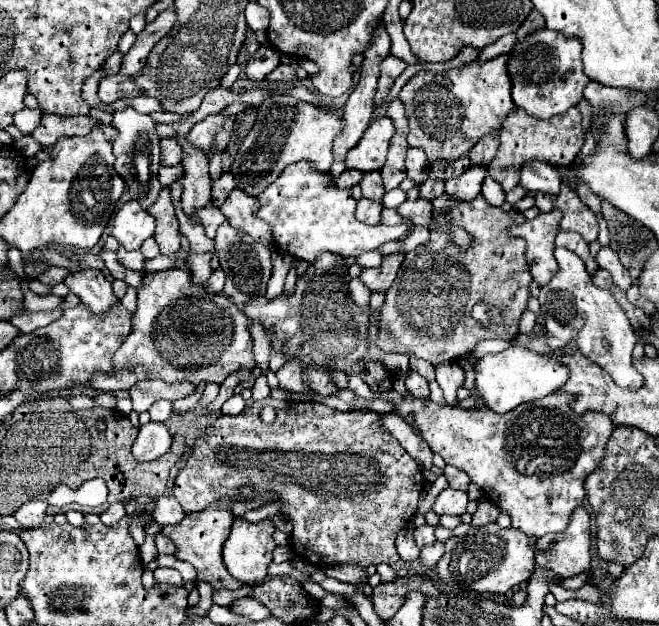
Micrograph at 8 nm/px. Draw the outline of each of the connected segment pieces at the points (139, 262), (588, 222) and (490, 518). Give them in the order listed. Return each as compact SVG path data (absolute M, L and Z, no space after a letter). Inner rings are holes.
M119 248L117 250L117 260L125 266L125 268L129 268L129 270L143 270L143 264L145 264L145 260L143 260L143 254L139 252L139 250L125 250L125 248Z
M565 184L559 196L551 194L537 194L537 208L541 212L549 212L553 208L563 210L563 230L577 232L583 236L585 242L593 242L599 236L599 224L595 214L579 200L579 196Z
M481 502L477 512L473 514L473 522L471 526L485 526L489 522L495 522L497 520L497 514L499 514L499 508L493 504L493 502Z

